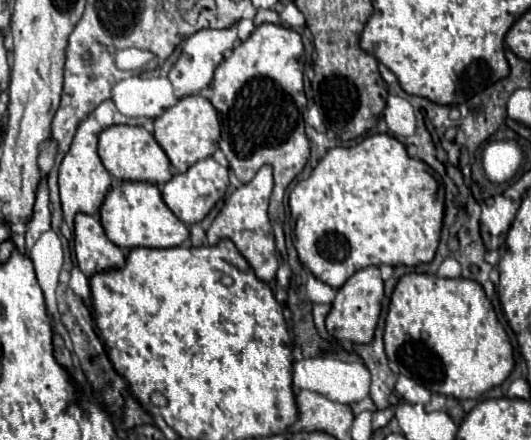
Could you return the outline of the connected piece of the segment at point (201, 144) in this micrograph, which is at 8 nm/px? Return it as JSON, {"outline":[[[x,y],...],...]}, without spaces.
{"outline":[[[202,95],[182,97],[174,107],[166,109],[160,117],[154,119],[154,137],[160,147],[166,151],[170,163],[180,173],[188,171],[196,161],[212,157],[218,149],[220,139],[220,121],[214,105]]]}

